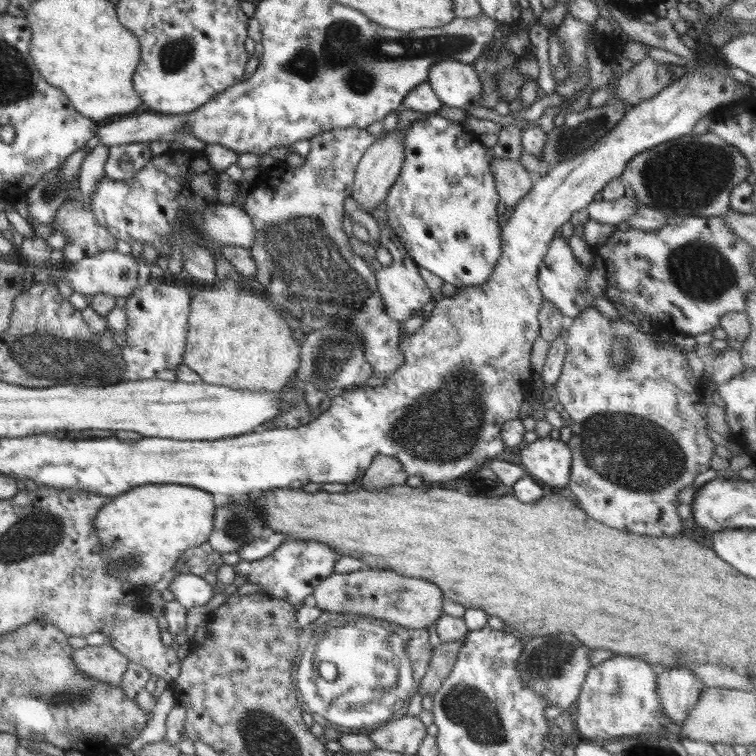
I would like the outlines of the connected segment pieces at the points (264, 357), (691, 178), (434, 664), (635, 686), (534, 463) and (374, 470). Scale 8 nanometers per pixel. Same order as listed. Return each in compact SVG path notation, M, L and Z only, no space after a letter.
M230 279L222 284L197 287L193 293L188 318L188 336L182 364L196 371L201 382L228 386L236 390L279 391L286 385L298 370L299 344L304 342L305 328L294 316L280 316L274 306L270 306L264 298L240 290Z
M708 132L701 135L691 133L682 135L636 154L634 158L630 158L630 162L627 162L620 180L632 187L636 199L642 204L659 210L667 217L708 217L720 216L731 208L732 192L736 186L747 180L750 173L748 159L738 148L716 136L716 133Z
M464 639L443 642L439 647L433 649L428 669L418 688L420 695L433 694L434 696L436 694L442 685L442 681L452 671L457 660L457 654L462 646L464 646Z
M612 655L609 660L593 666L584 678L584 684L573 707L576 732L588 740L590 738L632 737L636 734L665 735L664 726L671 720L662 710L656 690L658 690L657 674L652 670L650 663L632 656Z
M548 436L528 443L521 451L520 462L529 476L546 485L569 486L572 451L560 439Z
M379 456L372 460L361 477L364 490L382 490L388 486L404 485L408 474L394 456Z

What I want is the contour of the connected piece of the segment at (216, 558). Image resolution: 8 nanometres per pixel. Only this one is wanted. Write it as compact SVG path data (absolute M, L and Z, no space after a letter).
M206 541L201 546L185 551L172 570L178 570L181 574L190 573L201 577L211 577L224 565L222 555L213 550Z

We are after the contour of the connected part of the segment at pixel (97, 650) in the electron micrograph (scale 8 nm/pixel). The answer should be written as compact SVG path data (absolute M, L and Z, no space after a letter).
M112 645L82 646L75 649L73 660L78 671L98 681L119 685L128 667L125 658Z

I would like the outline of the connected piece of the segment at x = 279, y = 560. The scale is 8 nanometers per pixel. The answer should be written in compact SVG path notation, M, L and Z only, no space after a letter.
M286 541L267 558L252 563L242 560L235 566L237 575L258 585L260 594L286 600L295 607L302 607L307 596L314 593L321 580L335 573L334 566L341 557L328 545L318 541Z

